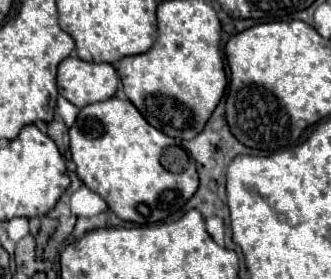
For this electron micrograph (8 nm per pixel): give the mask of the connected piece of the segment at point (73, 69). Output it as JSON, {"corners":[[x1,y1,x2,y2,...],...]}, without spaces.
{"corners":[[68,56,58,66,58,92,78,108,108,100,118,90,118,74,112,64,94,64]]}

